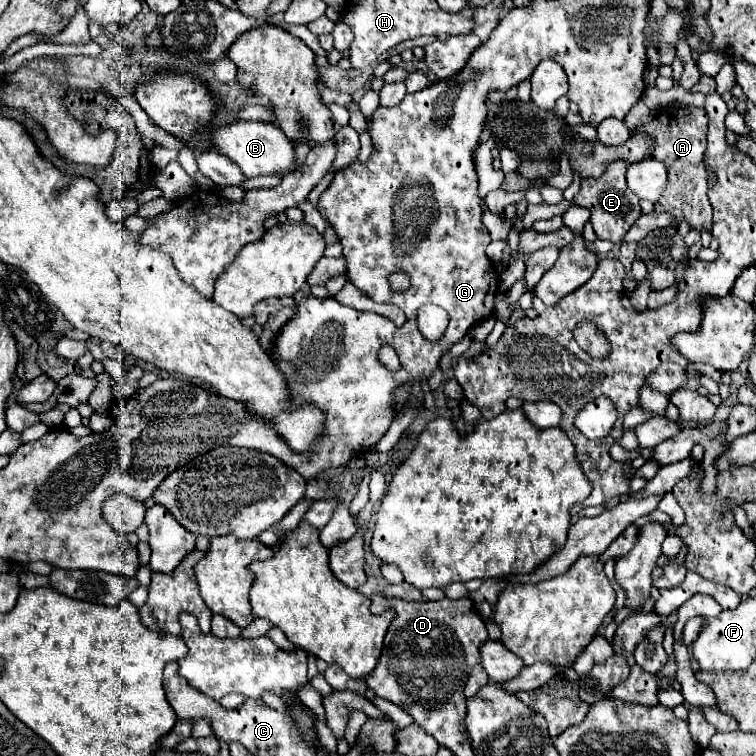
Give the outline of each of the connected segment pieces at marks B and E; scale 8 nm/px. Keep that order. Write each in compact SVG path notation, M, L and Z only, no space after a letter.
M236 121L226 127L216 127L216 135L212 137L212 141L222 155L228 155L250 177L286 175L298 169L298 159L294 155L296 145L274 123Z
M616 161L612 163L606 173L598 179L582 179L582 187L574 197L574 203L580 207L586 207L590 211L590 223L594 227L594 233L598 239L606 239L612 243L622 243L624 235L628 233L628 229L632 227L632 223L640 217L640 199L628 189L626 179L624 179L624 171L626 171L626 163L624 161Z

